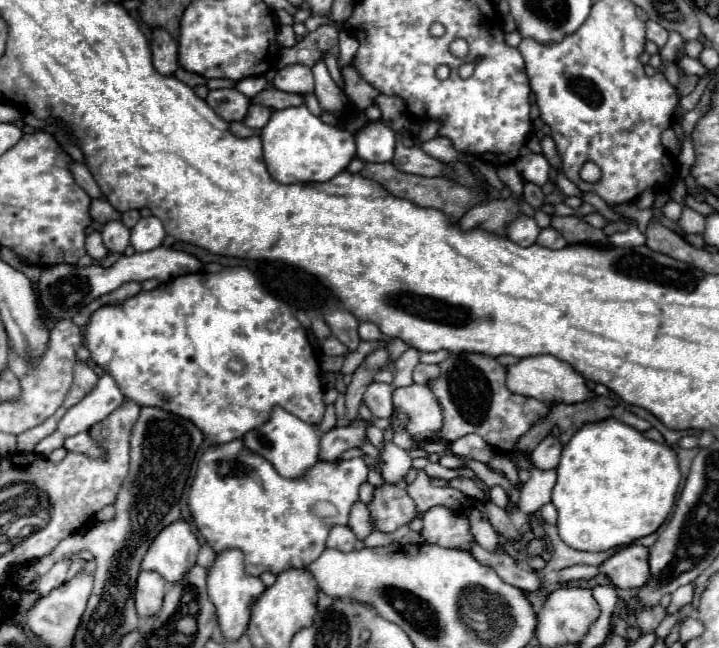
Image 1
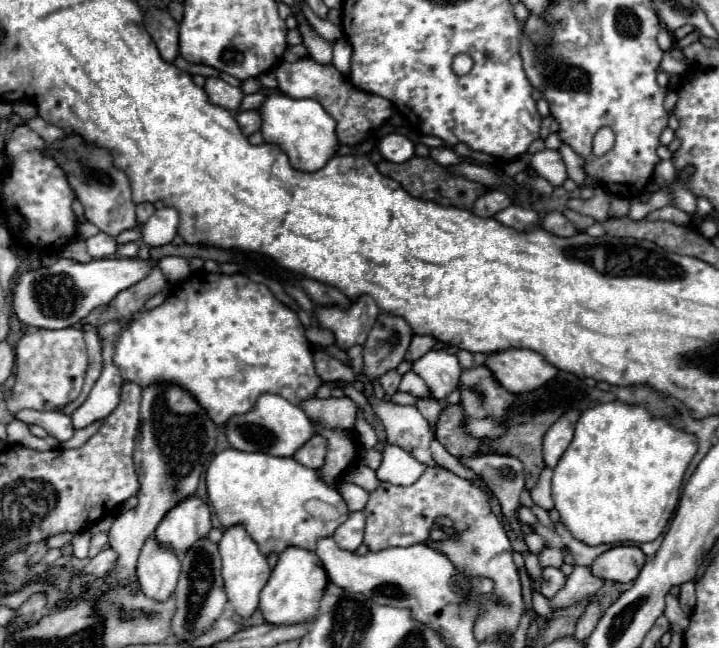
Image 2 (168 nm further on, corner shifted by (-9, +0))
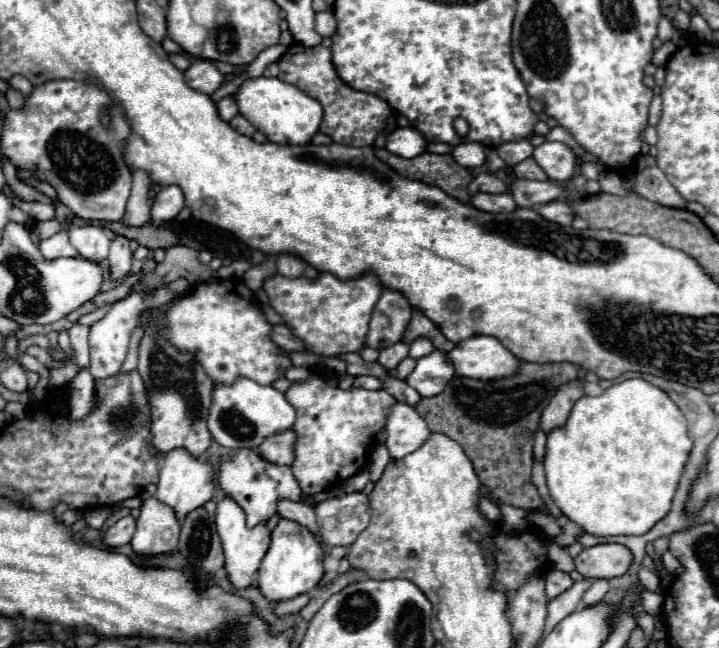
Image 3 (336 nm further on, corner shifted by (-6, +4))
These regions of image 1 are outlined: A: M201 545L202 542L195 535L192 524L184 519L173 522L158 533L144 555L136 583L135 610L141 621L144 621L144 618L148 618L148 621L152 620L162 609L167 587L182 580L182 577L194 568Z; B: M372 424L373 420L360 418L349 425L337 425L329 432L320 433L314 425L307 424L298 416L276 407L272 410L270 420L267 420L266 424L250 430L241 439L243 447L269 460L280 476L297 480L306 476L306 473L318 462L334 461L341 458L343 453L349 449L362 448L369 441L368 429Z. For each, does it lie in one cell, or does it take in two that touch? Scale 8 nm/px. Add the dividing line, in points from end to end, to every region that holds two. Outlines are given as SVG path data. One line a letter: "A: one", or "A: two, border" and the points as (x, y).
A: two, border (141, 571), (155, 571), (167, 586)
B: two, border (321, 433), (319, 439), (319, 458), (321, 460)

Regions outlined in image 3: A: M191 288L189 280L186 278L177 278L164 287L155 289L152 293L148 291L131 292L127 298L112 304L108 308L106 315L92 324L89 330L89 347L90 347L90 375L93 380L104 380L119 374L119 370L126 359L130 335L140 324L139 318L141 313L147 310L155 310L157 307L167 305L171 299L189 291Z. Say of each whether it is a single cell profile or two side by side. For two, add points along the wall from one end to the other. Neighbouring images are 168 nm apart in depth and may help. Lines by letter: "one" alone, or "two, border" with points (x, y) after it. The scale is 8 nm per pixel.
A: one

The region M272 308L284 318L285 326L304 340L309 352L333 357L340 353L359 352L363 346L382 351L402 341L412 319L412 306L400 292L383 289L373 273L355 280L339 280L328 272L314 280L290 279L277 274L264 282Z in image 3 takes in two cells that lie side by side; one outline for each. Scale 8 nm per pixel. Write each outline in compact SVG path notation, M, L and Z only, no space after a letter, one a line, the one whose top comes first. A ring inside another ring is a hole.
M328 272L319 273L314 280L290 279L277 274L264 282L272 308L284 318L285 326L304 340L309 352L333 357L340 353L359 352L365 345L372 311L378 303L383 286L373 273L355 280L339 280Z
M383 289L374 307L365 346L382 351L402 341L412 319L412 306L400 292Z

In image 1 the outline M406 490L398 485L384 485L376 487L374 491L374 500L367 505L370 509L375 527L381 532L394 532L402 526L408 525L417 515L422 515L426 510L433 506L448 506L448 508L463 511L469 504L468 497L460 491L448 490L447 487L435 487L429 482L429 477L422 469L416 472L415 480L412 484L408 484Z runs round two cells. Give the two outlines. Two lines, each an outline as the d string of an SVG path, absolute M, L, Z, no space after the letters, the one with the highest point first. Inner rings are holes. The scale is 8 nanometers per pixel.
M422 469L416 472L414 482L408 484L407 487L407 494L412 498L420 516L433 506L448 506L448 508L463 511L469 504L468 497L462 492L432 485Z
M386 484L376 487L374 500L371 500L367 506L375 527L386 533L408 525L418 515L412 498L407 494L407 489L404 490L398 485Z

